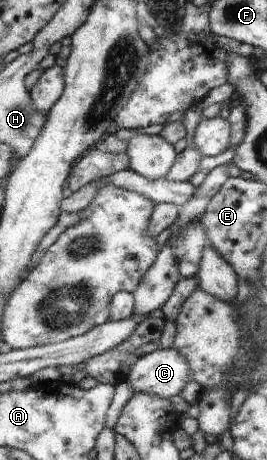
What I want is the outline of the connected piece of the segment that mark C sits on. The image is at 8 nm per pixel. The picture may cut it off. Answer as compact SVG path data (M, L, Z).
M162 348L142 357L126 383L134 394L143 392L170 398L181 395L191 376L191 364L179 350Z

